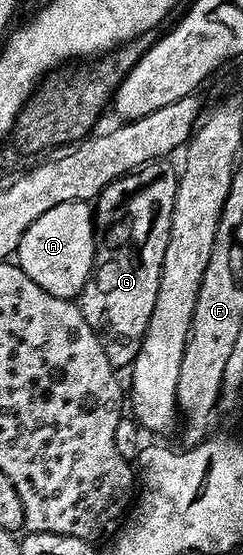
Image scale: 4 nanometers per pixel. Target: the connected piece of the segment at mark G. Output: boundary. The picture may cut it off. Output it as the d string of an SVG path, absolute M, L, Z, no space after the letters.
M159 159L139 165L134 172L104 187L93 206L94 232L98 240L94 269L76 304L88 327L92 327L100 347L104 347L104 355L108 355L115 367L133 365L156 307L178 190L179 170L172 162Z

